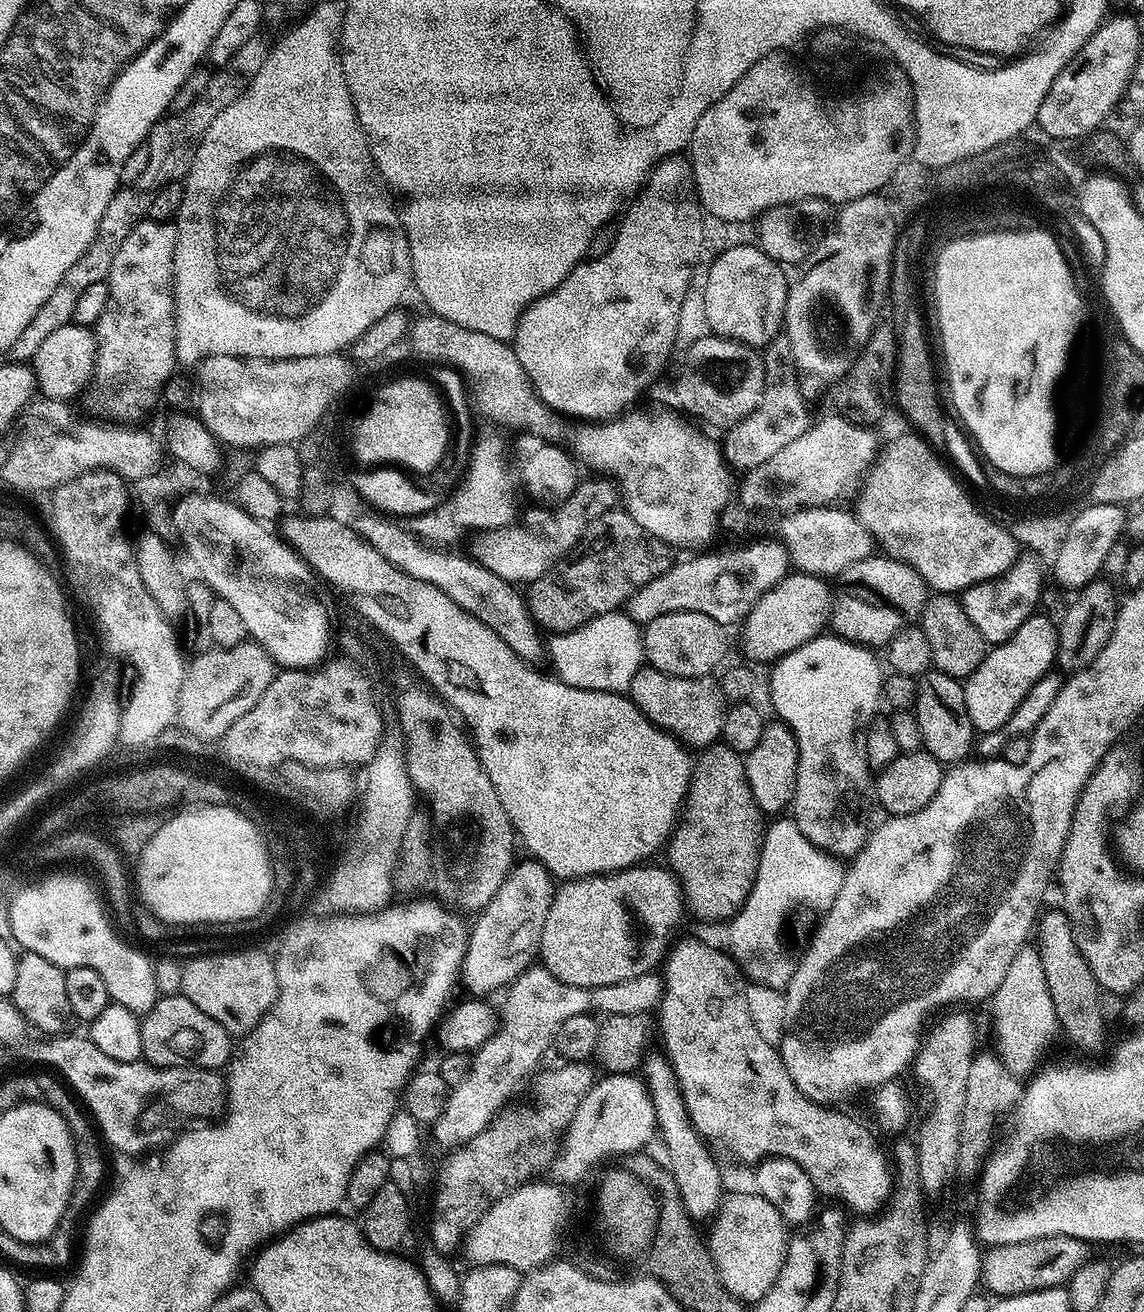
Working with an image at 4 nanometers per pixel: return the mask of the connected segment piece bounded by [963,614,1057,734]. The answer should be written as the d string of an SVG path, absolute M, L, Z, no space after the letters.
M1034 614L1018 626L1018 630L1006 642L989 647L988 653L982 658L978 670L970 674L963 681L964 697L966 698L966 710L970 714L970 722L977 733L997 732L1004 727L1004 723L1018 710L1018 702L1030 694L1030 686L1034 686L1041 678L1053 671L1056 662L1056 630L1057 625L1052 624L1041 614Z

